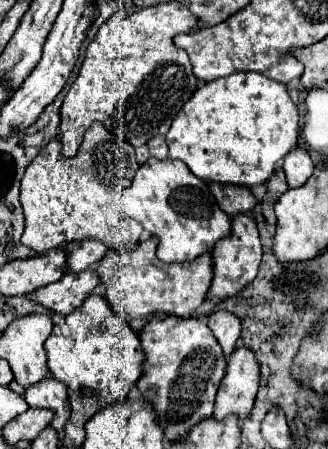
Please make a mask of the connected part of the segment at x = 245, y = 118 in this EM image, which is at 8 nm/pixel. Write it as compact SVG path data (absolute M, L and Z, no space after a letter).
M233 73L233 77L219 77L217 81L209 81L209 85L201 85L193 97L181 107L177 113L169 133L169 159L181 159L191 173L205 181L229 183L253 187L257 183L265 183L283 157L297 145L299 139L299 113L297 105L291 101L289 91L279 81L273 81L261 73Z

